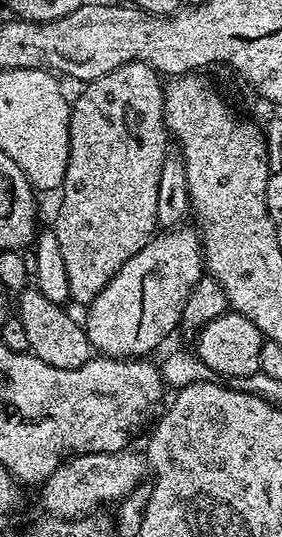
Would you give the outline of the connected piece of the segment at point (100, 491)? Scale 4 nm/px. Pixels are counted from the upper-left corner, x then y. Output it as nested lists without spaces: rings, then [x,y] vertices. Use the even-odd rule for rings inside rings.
[[[131,451],[121,453],[79,453],[63,461],[41,486],[46,513],[55,517],[73,519],[101,510],[109,501],[118,503],[143,480],[142,461]]]

